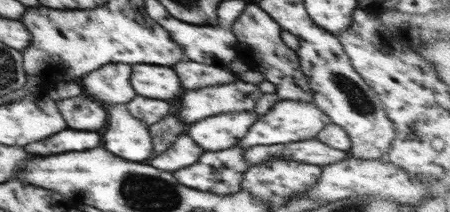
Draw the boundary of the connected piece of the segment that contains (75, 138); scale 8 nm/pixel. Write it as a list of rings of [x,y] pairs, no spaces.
[[[65,129],[43,141],[25,145],[23,149],[27,149],[33,155],[53,155],[53,153],[65,153],[65,151],[85,151],[99,145],[101,145],[101,137],[97,133]]]

